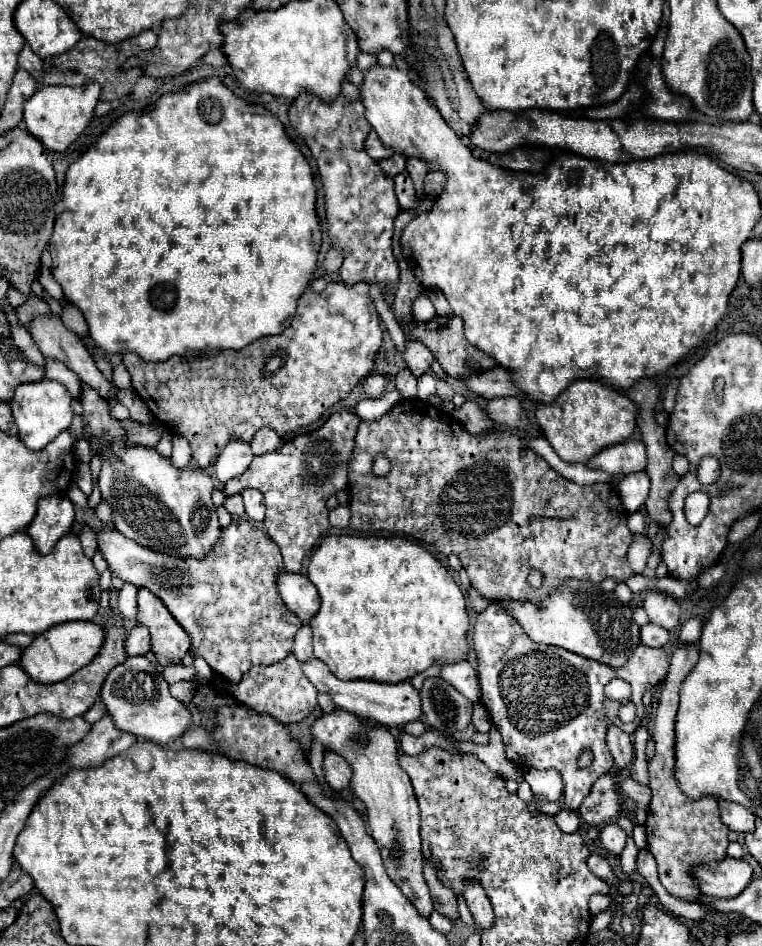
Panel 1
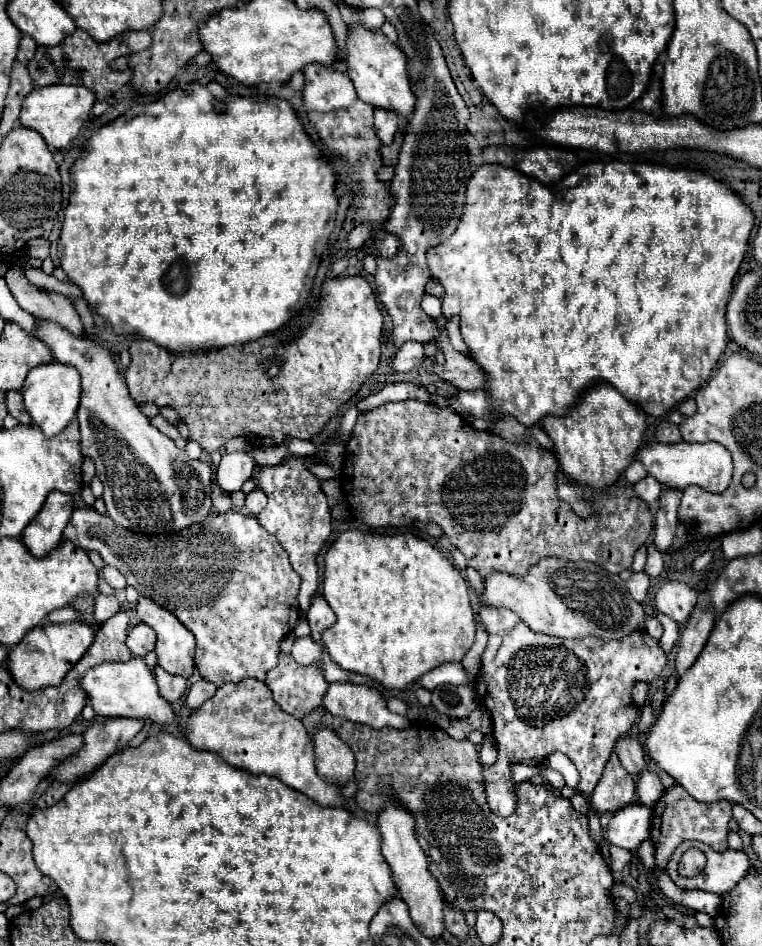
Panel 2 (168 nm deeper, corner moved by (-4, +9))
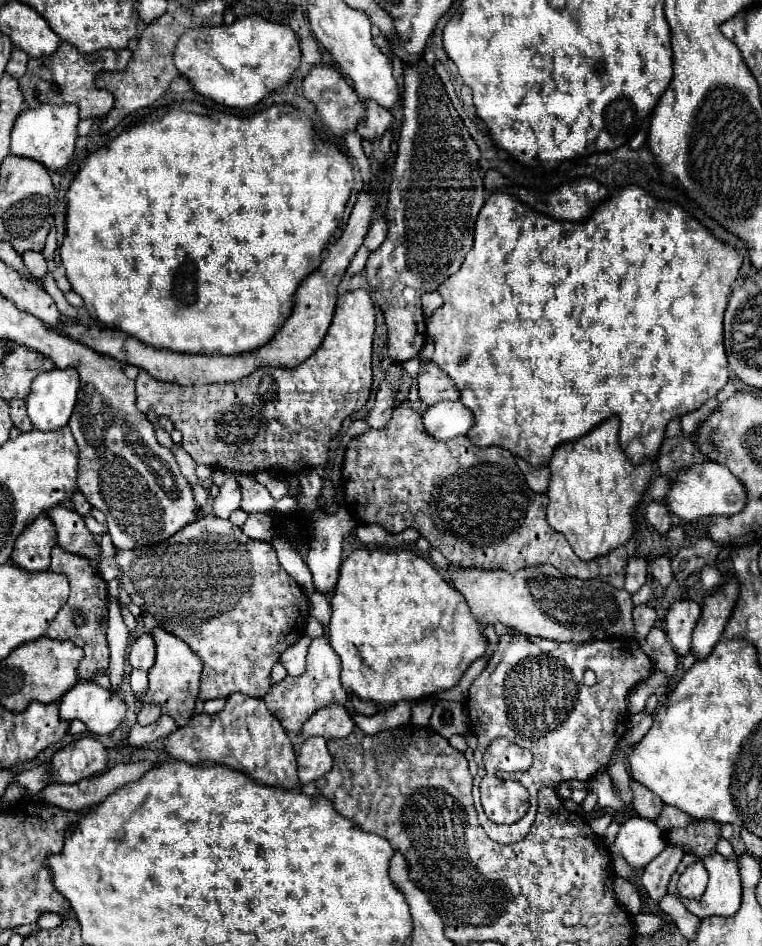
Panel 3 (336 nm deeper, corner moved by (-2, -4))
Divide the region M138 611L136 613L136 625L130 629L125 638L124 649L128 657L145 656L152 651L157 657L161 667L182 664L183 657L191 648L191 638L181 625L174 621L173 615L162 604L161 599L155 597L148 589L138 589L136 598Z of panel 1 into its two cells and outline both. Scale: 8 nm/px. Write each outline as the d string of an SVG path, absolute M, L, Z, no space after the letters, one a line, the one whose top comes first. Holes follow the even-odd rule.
M138 589L136 623L148 629L151 651L161 667L182 664L191 648L191 638L173 615L148 589Z
M139 624L134 625L125 638L124 649L128 657L145 656L149 653L151 645L148 629Z

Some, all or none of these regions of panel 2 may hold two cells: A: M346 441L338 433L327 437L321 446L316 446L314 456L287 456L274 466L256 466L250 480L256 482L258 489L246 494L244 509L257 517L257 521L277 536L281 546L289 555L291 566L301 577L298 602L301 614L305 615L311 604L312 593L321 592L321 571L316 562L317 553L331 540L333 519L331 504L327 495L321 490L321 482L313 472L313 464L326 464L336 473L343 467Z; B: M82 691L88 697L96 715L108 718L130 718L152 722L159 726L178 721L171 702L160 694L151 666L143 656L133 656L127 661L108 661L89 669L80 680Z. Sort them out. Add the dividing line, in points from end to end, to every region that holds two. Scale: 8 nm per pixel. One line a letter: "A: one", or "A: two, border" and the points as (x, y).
A: two, border (258, 489), (262, 490), (267, 500), (257, 516)
B: one

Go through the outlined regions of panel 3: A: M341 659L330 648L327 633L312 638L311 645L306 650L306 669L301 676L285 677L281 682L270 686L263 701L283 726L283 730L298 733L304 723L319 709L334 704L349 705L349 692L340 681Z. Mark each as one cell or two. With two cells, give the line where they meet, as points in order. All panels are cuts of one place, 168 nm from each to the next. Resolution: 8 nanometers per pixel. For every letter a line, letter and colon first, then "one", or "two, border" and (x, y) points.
A: one

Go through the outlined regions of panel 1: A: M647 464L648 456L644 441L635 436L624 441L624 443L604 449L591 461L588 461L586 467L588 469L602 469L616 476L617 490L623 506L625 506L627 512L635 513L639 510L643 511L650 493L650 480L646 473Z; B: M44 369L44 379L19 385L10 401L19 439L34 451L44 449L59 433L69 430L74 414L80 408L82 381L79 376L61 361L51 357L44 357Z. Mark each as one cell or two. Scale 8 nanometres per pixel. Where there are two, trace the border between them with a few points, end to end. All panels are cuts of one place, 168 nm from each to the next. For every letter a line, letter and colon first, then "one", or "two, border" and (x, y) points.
A: two, border (645, 472), (630, 472), (617, 479)
B: two, border (45, 378), (58, 380), (67, 389), (72, 399), (71, 405), (76, 409)

